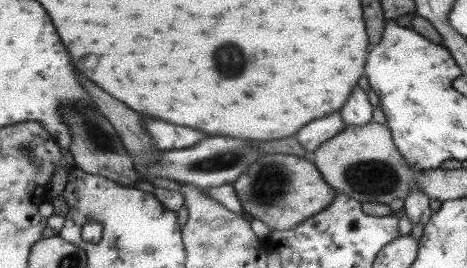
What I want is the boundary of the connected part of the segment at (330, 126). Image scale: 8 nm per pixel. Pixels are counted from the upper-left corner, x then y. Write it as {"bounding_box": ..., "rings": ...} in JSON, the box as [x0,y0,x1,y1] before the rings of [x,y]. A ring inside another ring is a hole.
{"bounding_box":[297,114,346,151],"rings":[[[329,114],[329,118],[321,118],[317,122],[309,122],[301,134],[297,134],[297,142],[307,151],[317,151],[323,142],[340,134],[346,125],[339,114]]]}

